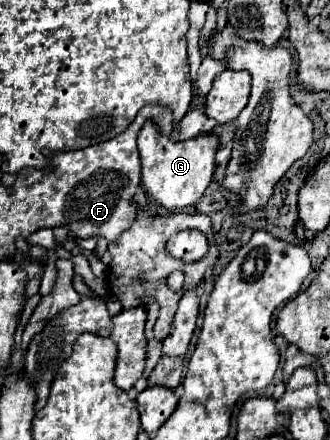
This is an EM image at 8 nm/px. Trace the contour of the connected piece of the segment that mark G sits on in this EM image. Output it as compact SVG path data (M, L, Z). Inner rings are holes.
M146 121L146 125L138 135L144 191L166 209L180 209L194 205L202 197L208 183L212 181L212 173L216 169L214 153L218 145L220 141L214 133L198 133L192 139L176 141L168 135L158 133L154 121Z

